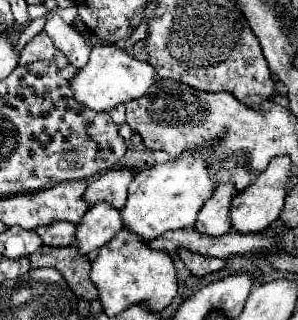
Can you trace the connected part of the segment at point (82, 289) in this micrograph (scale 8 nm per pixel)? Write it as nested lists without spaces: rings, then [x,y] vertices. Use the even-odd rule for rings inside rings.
[[[41,246],[37,252],[29,256],[31,268],[55,268],[61,272],[69,288],[79,300],[97,300],[95,286],[89,280],[91,262],[87,256],[79,256],[79,250],[75,246],[67,248],[47,248]]]

